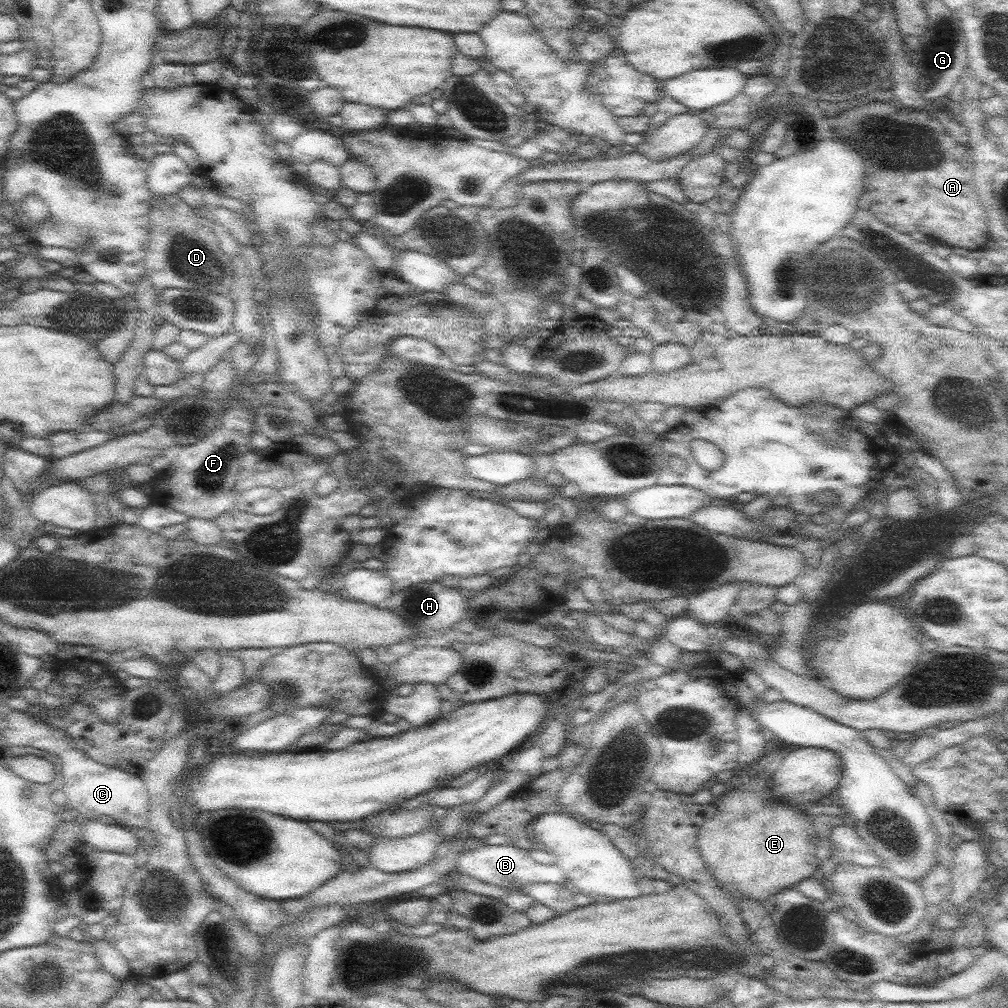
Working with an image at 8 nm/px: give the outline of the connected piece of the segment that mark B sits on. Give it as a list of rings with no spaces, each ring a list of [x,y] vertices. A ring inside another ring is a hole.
[[[514,843],[506,845],[482,845],[474,850],[464,850],[458,858],[455,871],[468,874],[482,882],[506,888],[506,890],[519,890],[530,884],[551,883],[564,885],[564,874],[558,866],[544,866],[532,860],[528,850],[518,848]]]

